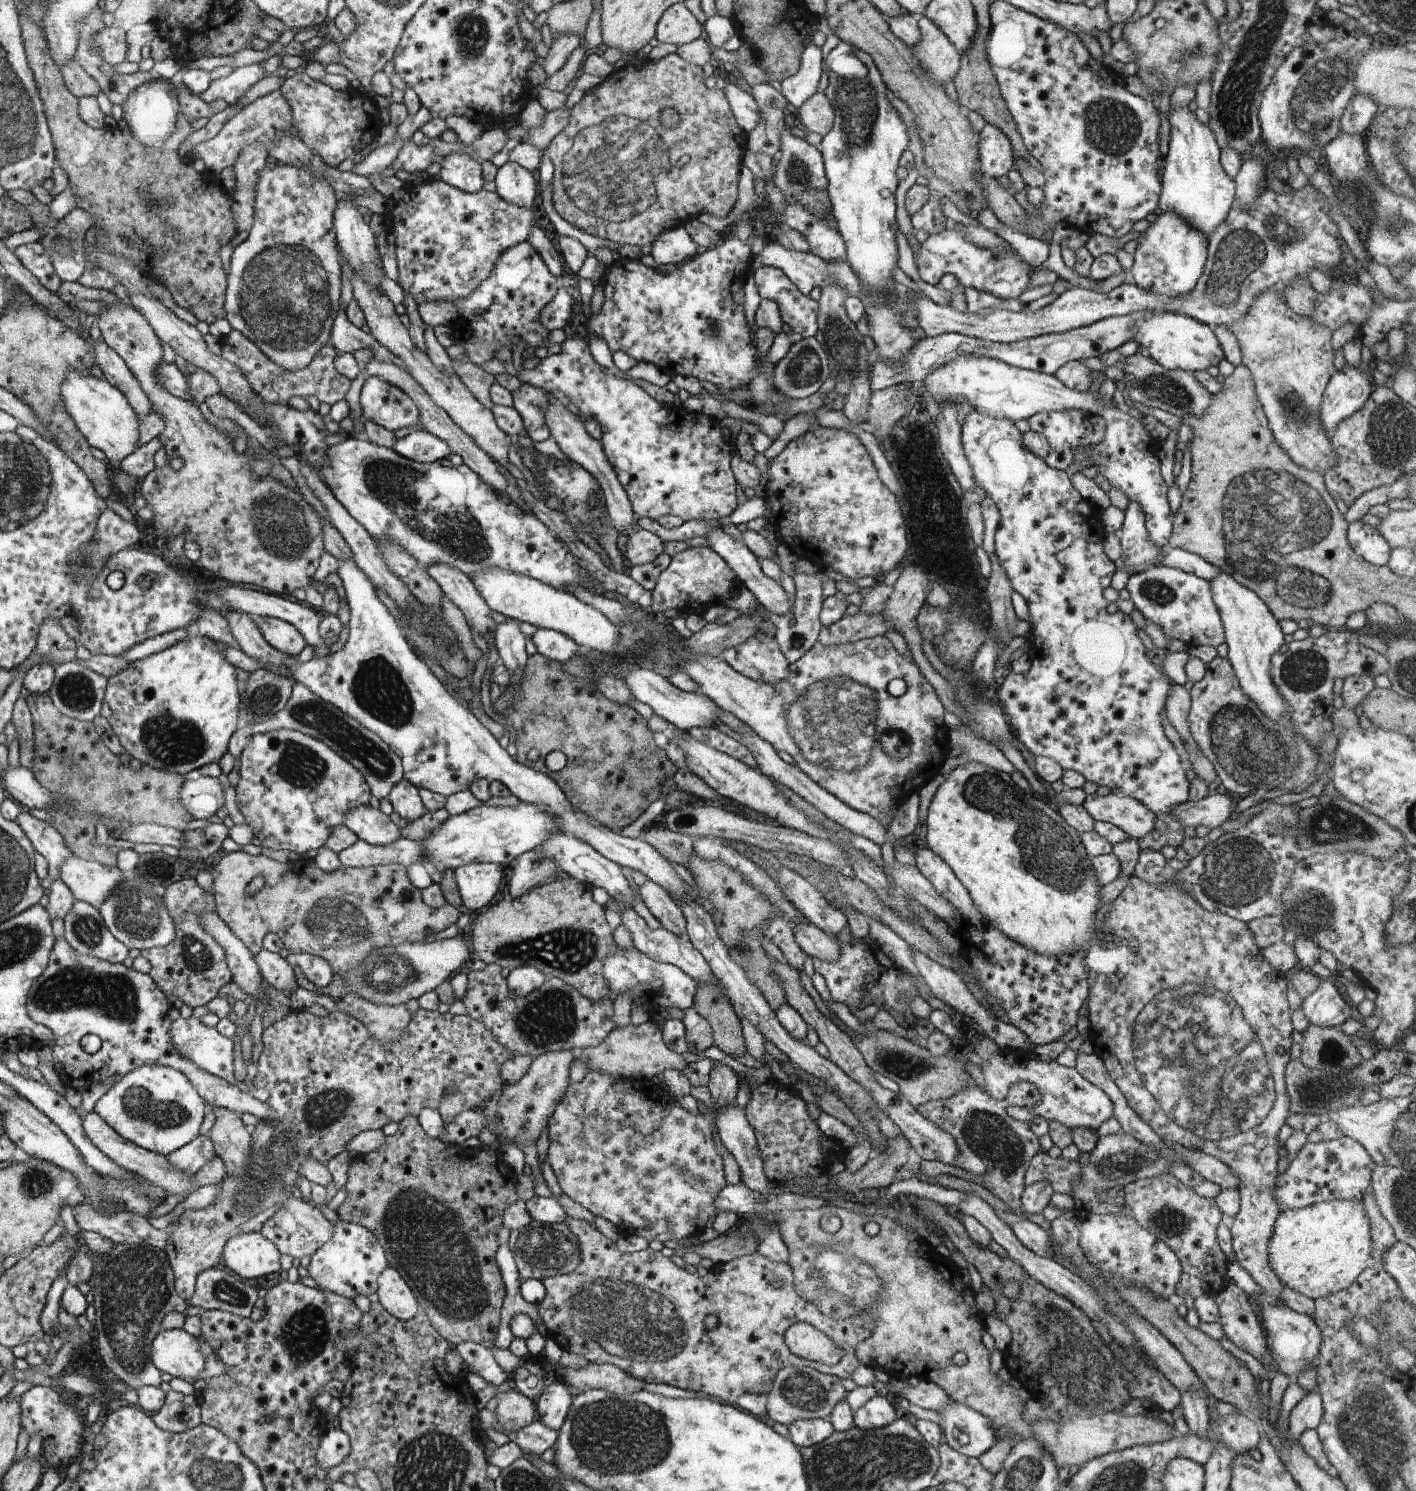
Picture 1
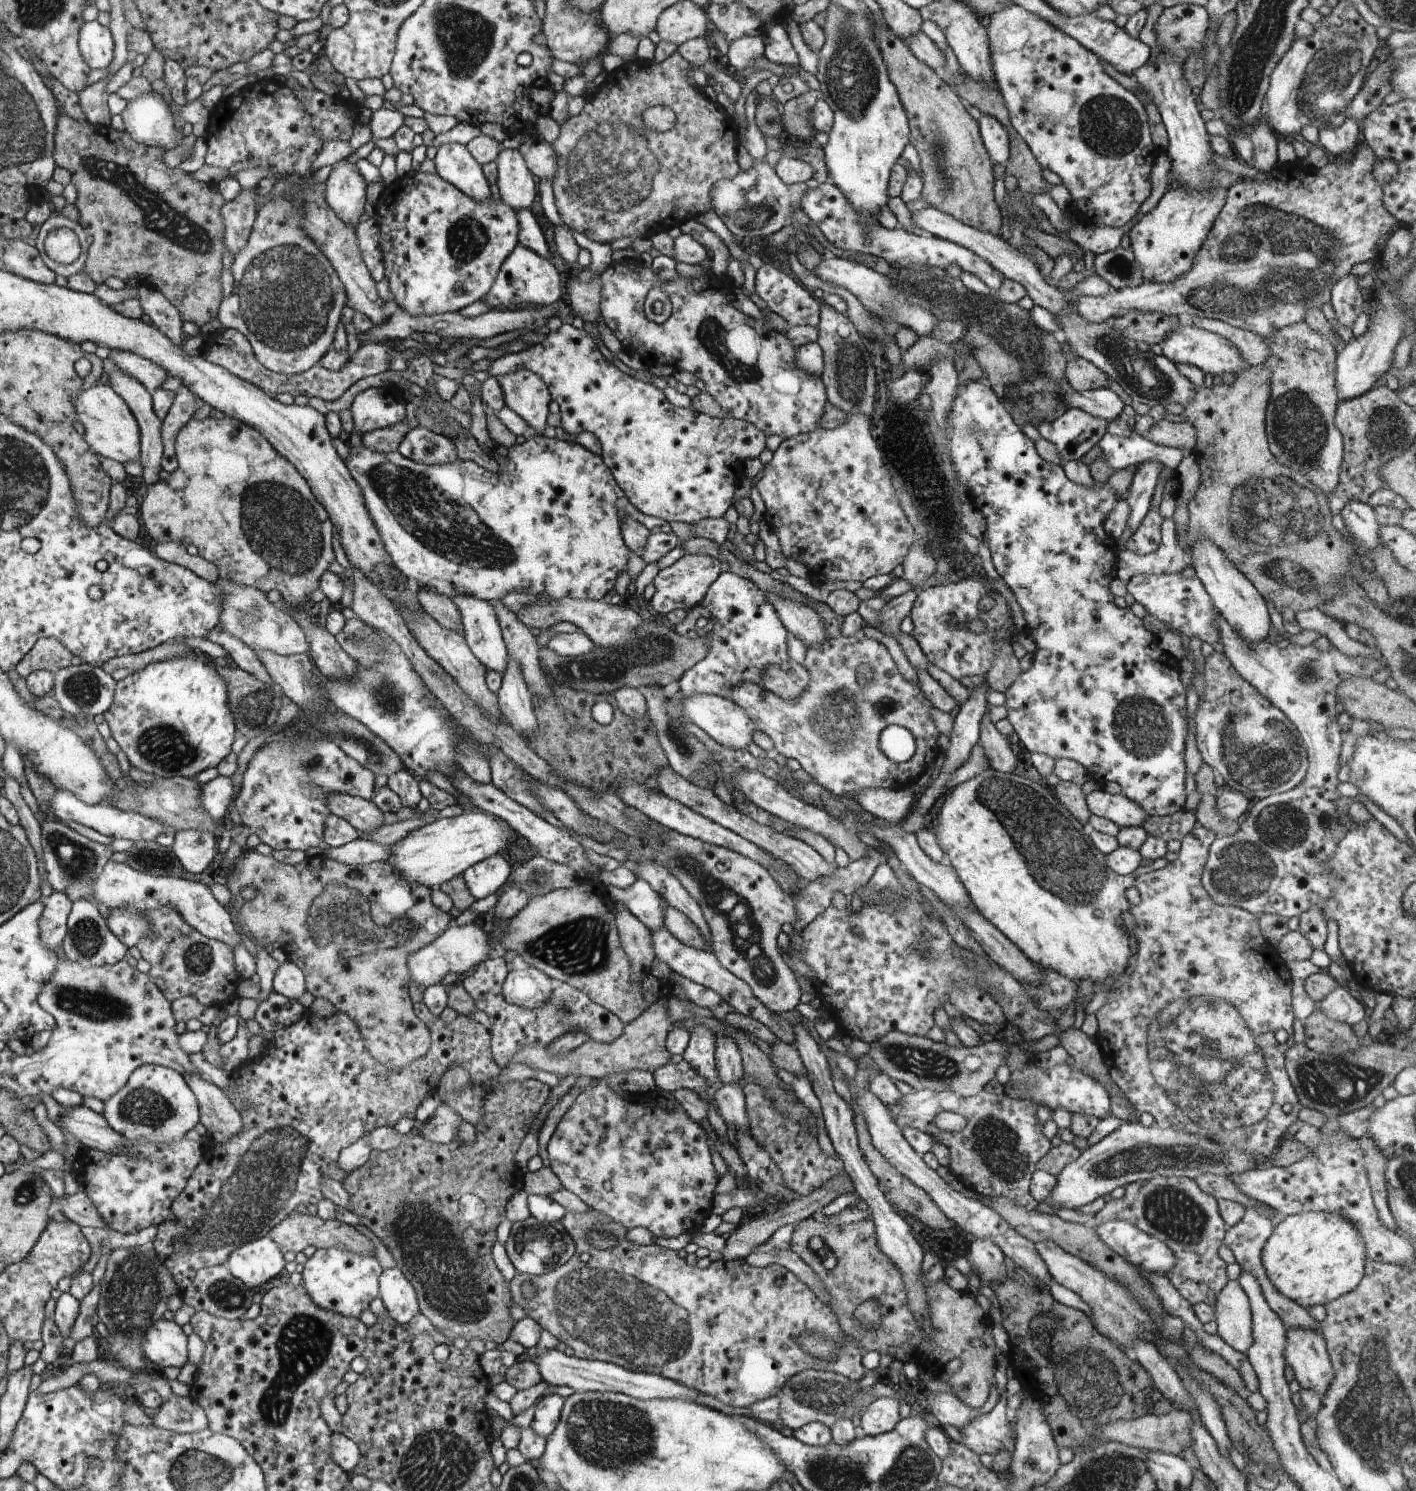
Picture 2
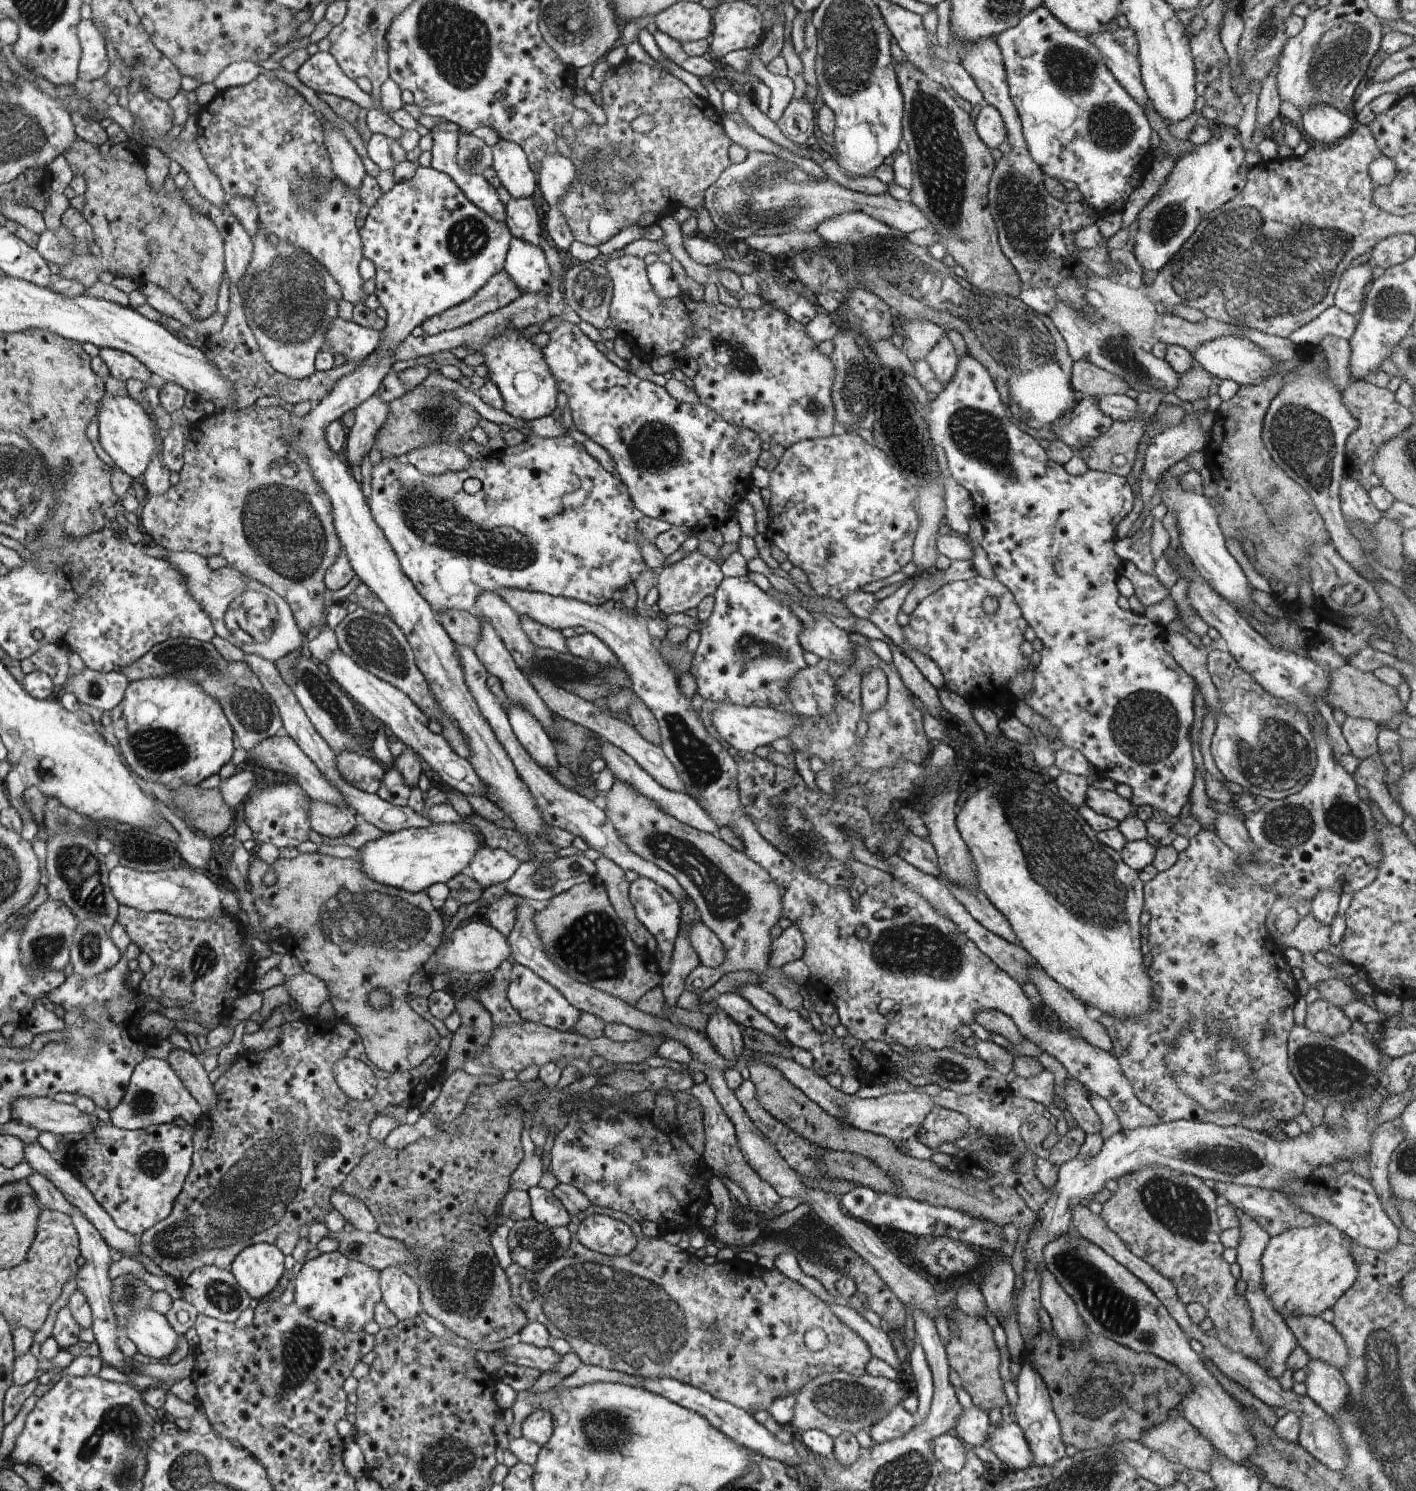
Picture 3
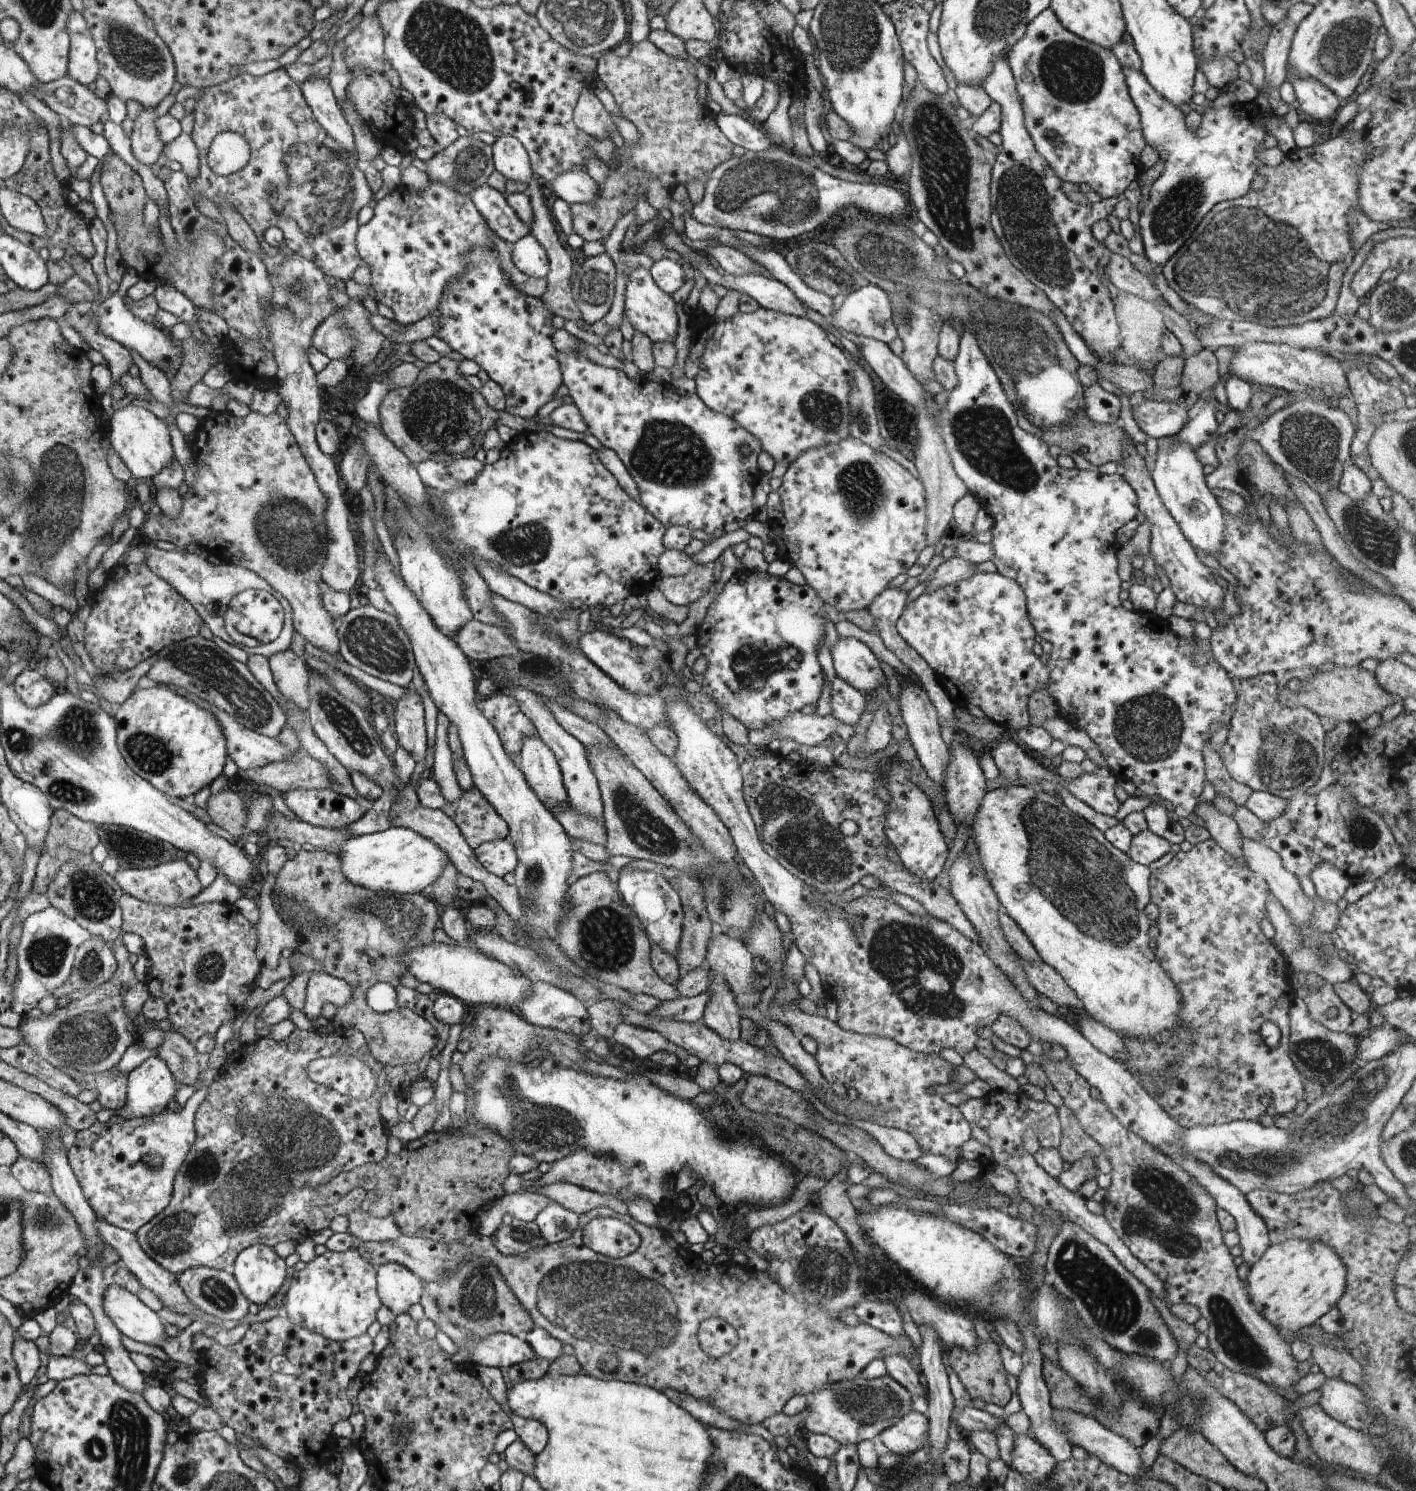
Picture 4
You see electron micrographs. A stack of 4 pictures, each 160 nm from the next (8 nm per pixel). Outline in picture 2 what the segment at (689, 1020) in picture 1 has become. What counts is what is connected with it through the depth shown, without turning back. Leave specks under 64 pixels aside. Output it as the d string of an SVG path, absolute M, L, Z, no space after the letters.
M697 1025L689 1033L689 1045L683 1052L683 1059L706 1078L711 1092L716 1092L723 1084L719 1079L715 1063L716 1034L705 1025Z

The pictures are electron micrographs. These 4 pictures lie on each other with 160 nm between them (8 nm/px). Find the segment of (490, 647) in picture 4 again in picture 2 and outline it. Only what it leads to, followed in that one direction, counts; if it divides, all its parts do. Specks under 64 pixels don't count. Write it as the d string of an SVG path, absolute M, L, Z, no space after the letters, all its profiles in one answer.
M423 587L417 591L417 595L422 610L434 618L436 622L451 631L460 628L459 608L449 596L440 594L434 589L424 589Z

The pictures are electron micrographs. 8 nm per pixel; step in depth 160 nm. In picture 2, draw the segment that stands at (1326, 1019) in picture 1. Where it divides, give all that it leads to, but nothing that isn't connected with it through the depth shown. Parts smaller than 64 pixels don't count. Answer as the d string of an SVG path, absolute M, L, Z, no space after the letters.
M1343 987L1333 990L1318 1007L1329 1019L1349 1024L1351 1027L1366 1018L1366 1006Z

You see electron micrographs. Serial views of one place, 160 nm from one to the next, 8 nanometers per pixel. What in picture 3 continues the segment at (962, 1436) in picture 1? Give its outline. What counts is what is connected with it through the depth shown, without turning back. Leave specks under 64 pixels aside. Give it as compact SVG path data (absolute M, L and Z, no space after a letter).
M1004 1418L1000 1427L990 1429L984 1446L995 1452L998 1458L1007 1464L1008 1471L1030 1469L1036 1466L1023 1430L1008 1418Z

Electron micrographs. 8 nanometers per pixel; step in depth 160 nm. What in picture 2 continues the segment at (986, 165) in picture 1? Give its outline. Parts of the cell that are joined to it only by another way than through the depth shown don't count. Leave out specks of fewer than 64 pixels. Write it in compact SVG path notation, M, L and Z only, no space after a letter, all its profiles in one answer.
M984 115L979 118L979 131L991 156L993 164L1006 165L1009 160L1009 134L1006 129L992 115Z

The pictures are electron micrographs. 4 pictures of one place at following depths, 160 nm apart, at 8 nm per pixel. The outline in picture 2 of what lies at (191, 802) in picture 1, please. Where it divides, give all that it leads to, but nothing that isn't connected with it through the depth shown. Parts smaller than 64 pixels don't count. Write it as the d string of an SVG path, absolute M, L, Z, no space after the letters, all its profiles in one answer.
M218 775L210 782L202 785L202 800L204 808L211 814L215 822L223 819L230 802L234 784L230 777Z

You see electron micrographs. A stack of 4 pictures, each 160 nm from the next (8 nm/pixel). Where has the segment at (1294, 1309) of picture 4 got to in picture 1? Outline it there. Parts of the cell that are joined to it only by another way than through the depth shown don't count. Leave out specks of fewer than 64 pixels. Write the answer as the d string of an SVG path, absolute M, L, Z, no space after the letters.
M1334 1199L1281 1211L1268 1243L1272 1270L1284 1287L1316 1300L1348 1288L1370 1266L1373 1242L1369 1216L1360 1201Z

